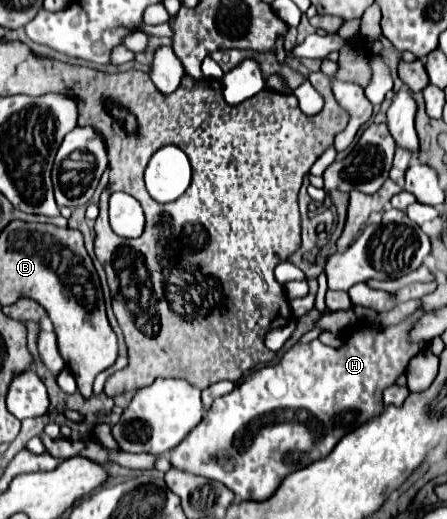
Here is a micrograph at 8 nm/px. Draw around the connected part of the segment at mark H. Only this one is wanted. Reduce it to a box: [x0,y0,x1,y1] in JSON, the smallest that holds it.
[170,312,424,500]

